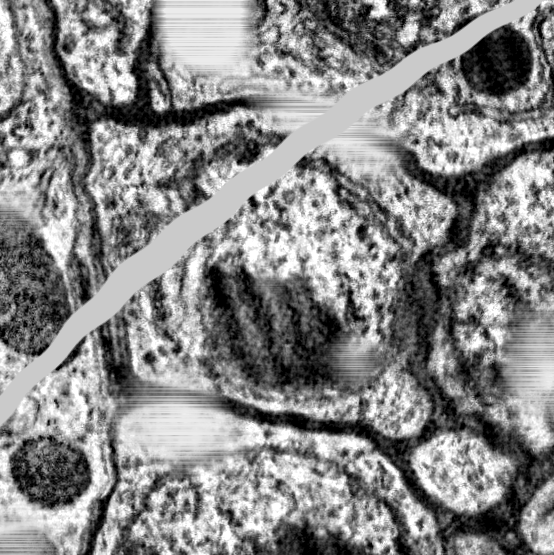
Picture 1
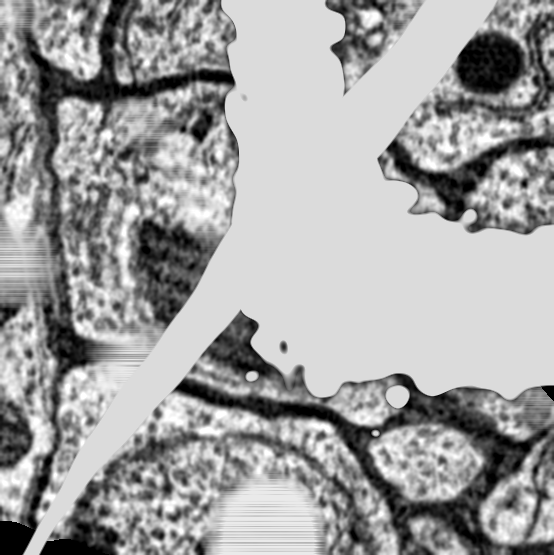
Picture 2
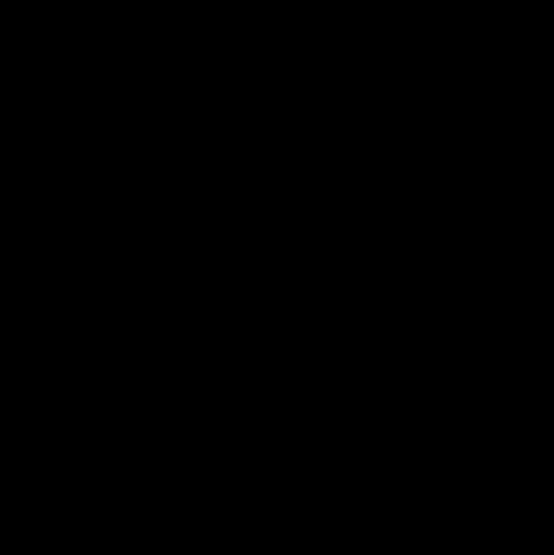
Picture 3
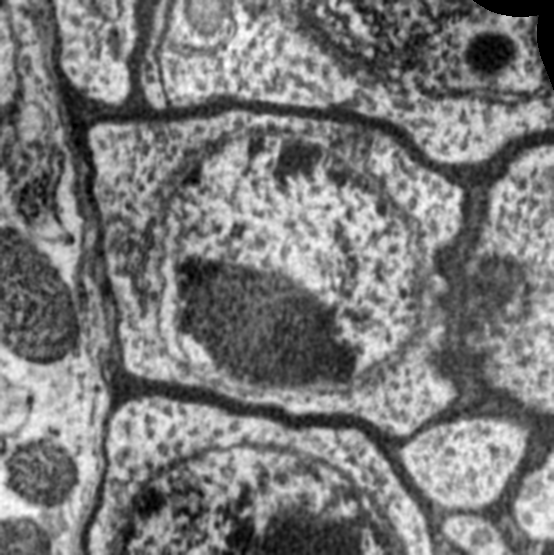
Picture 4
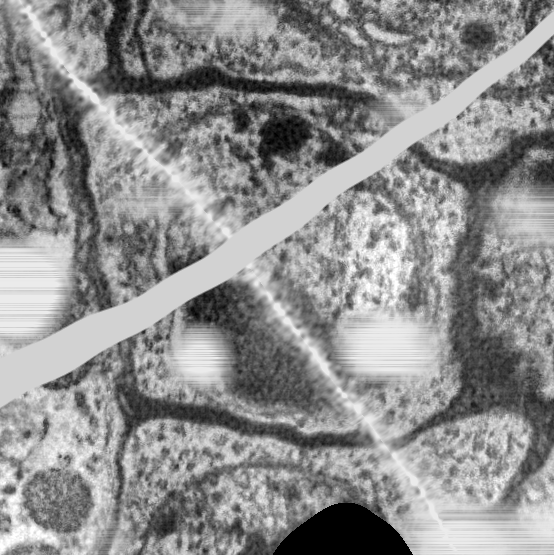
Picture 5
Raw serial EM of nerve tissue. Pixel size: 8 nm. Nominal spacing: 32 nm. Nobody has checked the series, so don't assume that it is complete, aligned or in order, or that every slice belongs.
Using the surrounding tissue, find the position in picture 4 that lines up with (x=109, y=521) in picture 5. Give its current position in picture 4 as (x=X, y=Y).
(x=94, y=499)

